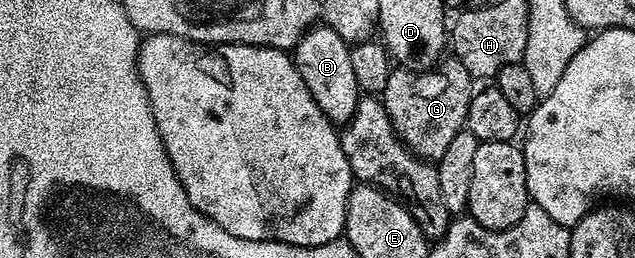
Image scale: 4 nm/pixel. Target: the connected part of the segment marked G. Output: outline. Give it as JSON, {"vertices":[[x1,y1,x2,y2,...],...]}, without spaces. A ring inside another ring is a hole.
{"vertices":[[454,56,445,57,431,70,393,69,382,101,390,116,390,124,405,146,419,158,439,160,450,140,465,129,470,100,474,93,474,79]]}

